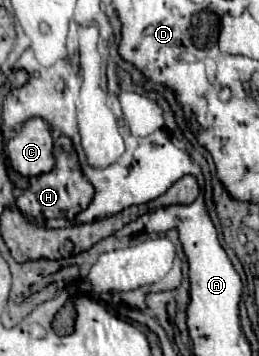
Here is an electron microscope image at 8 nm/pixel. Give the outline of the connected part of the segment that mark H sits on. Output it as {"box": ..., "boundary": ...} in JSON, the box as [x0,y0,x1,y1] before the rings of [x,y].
{"box":[16,136,94,218],"boundary":[[[60,136],[54,142],[54,156],[56,156],[54,170],[34,178],[32,184],[16,200],[20,212],[28,218],[60,218],[70,208],[74,208],[74,212],[82,212],[94,198],[94,186],[88,184],[88,180],[82,176],[78,154],[74,150],[70,138]]]}

